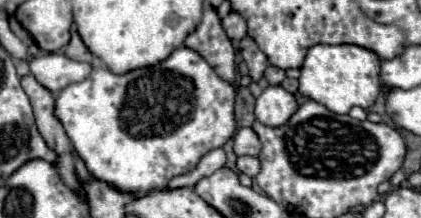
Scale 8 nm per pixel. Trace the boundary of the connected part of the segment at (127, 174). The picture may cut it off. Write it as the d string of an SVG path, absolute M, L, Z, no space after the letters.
M179 46L167 60L121 76L113 74L107 66L93 66L85 82L75 82L61 90L55 114L87 170L97 180L109 182L123 192L145 194L155 188L165 188L173 176L191 172L209 150L223 146L235 134L233 106L235 88L221 80L195 50Z

